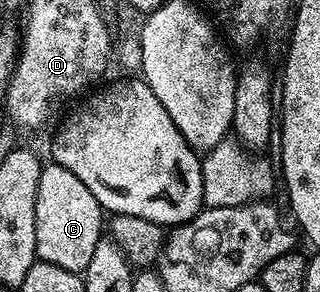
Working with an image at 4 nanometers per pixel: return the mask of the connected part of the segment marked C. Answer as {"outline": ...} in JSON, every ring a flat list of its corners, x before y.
{"outline":[[53,163,43,164,40,187,36,191,36,251,38,260,56,263,64,271,79,275,85,273,96,243,104,237,104,210,102,204,76,179,68,167]]}

